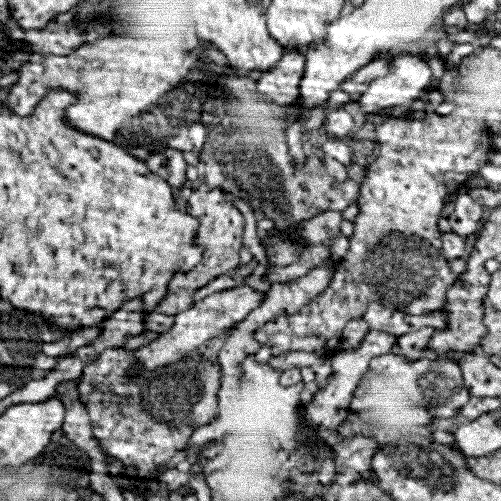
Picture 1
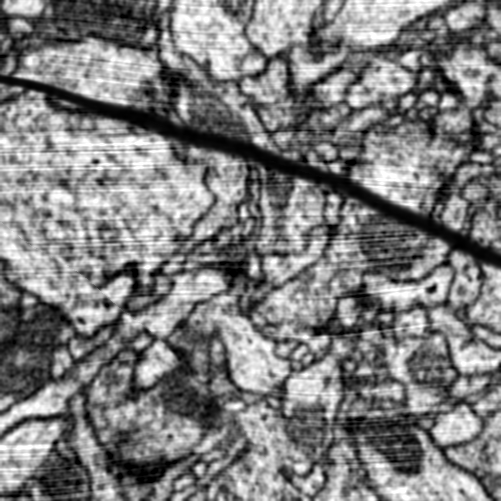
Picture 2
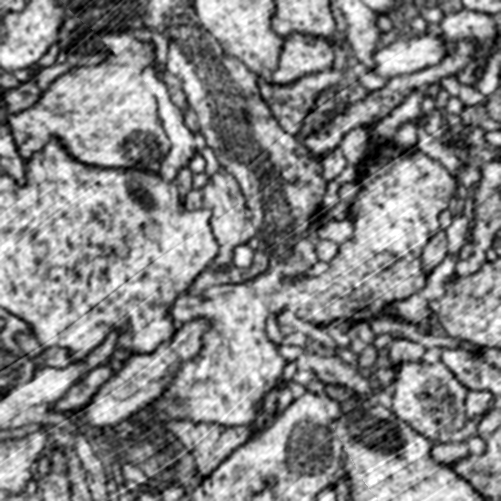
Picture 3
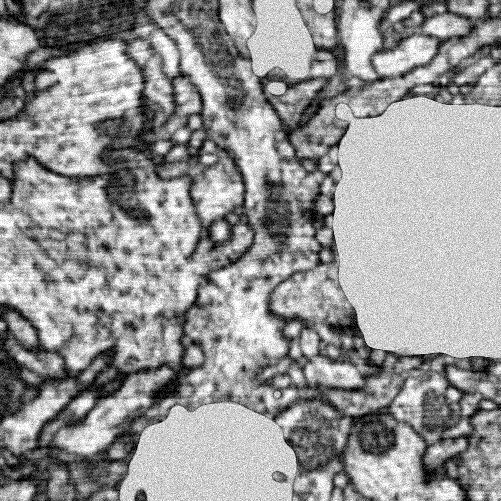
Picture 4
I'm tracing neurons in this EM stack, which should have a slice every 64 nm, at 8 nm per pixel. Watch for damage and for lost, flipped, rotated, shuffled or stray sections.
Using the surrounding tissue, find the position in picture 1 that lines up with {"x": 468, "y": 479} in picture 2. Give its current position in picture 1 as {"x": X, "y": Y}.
{"x": 497, "y": 490}

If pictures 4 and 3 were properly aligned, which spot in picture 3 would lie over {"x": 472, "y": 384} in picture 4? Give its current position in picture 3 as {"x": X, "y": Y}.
{"x": 480, "y": 378}

